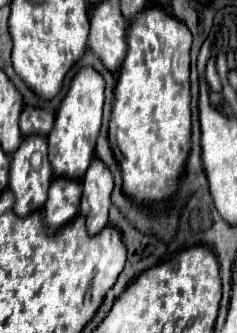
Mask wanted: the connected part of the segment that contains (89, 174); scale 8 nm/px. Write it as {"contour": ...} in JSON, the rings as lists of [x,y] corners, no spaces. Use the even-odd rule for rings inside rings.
{"contour":[[[92,159],[92,167],[88,167],[82,179],[82,201],[80,215],[86,217],[88,235],[100,233],[100,229],[108,223],[108,207],[110,193],[114,189],[114,179],[102,159]]]}

